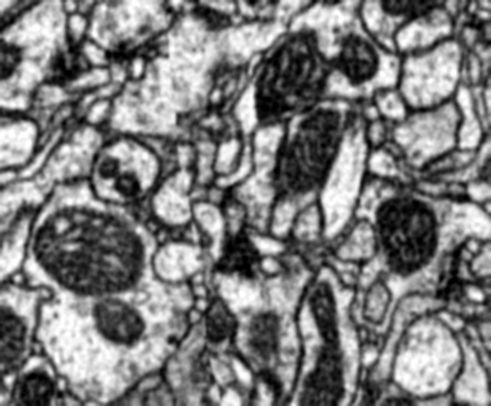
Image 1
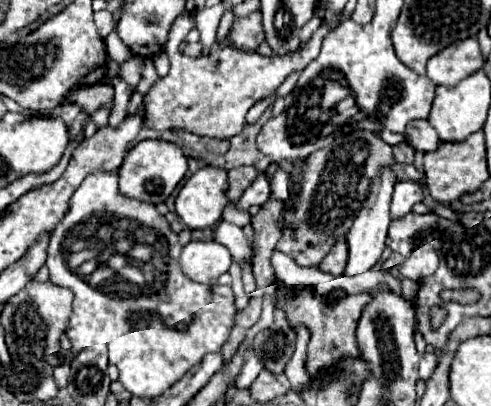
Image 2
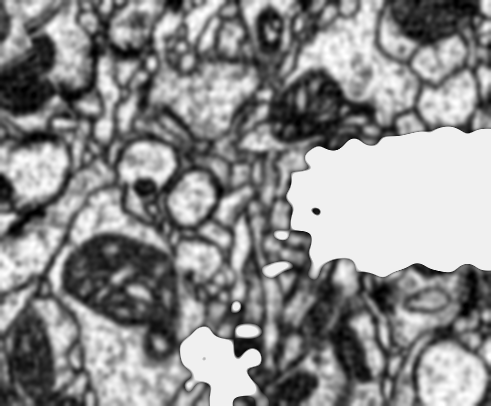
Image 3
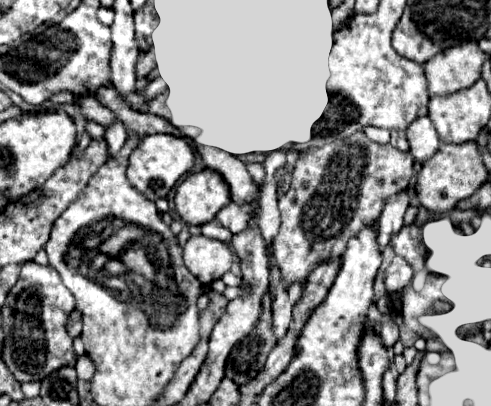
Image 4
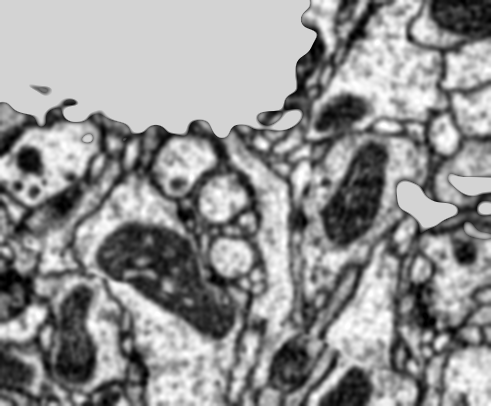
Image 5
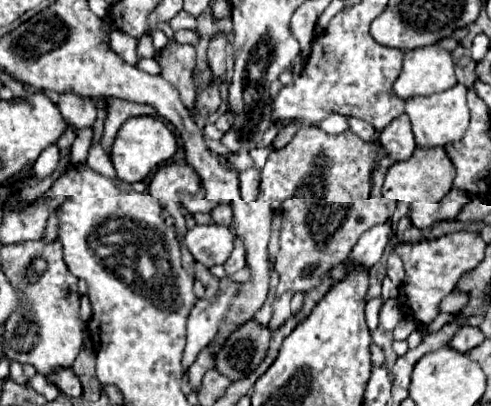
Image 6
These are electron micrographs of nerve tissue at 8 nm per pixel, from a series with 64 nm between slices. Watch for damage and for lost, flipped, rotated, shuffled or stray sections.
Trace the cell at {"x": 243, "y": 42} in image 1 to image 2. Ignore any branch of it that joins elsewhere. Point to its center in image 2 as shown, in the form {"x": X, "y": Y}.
{"x": 209, "y": 95}

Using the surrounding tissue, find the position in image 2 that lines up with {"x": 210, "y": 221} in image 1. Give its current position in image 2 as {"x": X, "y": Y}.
{"x": 241, "y": 249}

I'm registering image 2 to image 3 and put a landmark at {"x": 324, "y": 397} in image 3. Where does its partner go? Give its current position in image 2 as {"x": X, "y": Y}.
{"x": 355, "y": 390}

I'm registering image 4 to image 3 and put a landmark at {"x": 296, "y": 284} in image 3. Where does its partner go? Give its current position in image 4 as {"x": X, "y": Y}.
{"x": 303, "y": 287}

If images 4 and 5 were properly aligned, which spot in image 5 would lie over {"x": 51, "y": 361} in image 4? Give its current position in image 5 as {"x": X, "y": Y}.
{"x": 98, "y": 371}

